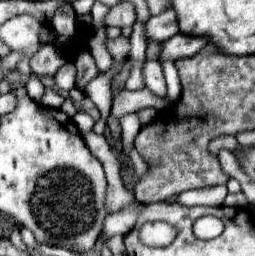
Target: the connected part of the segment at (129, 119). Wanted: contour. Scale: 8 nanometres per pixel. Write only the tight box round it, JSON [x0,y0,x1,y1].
[119,113,141,157]

